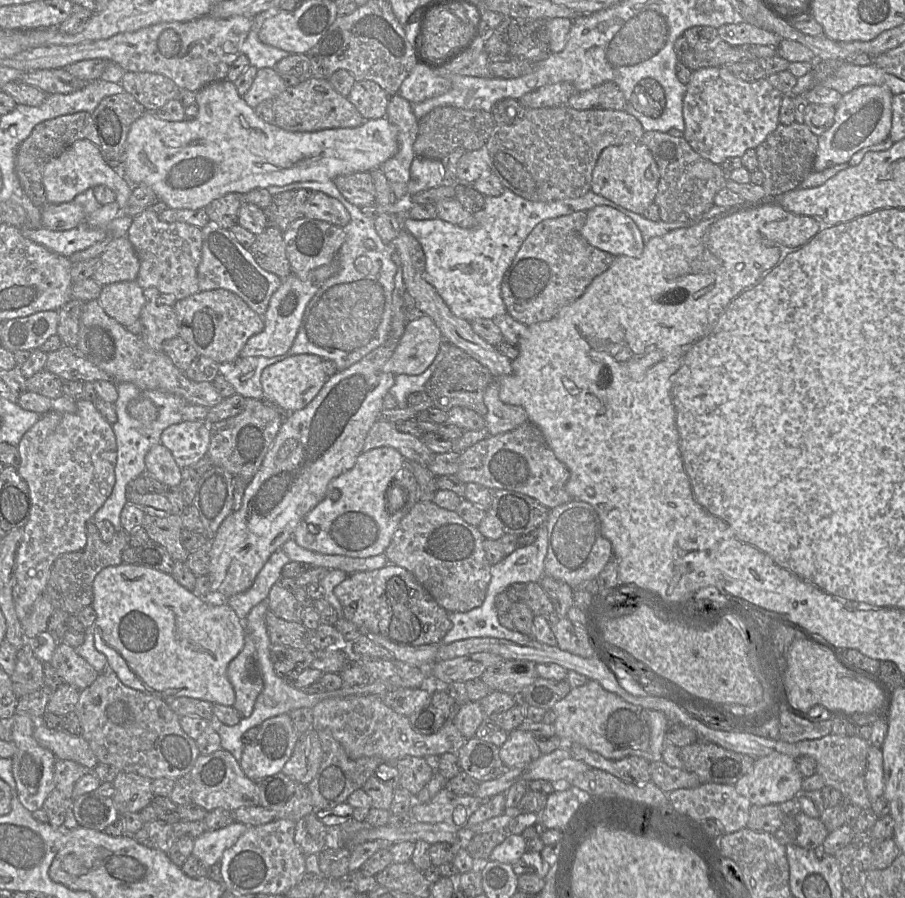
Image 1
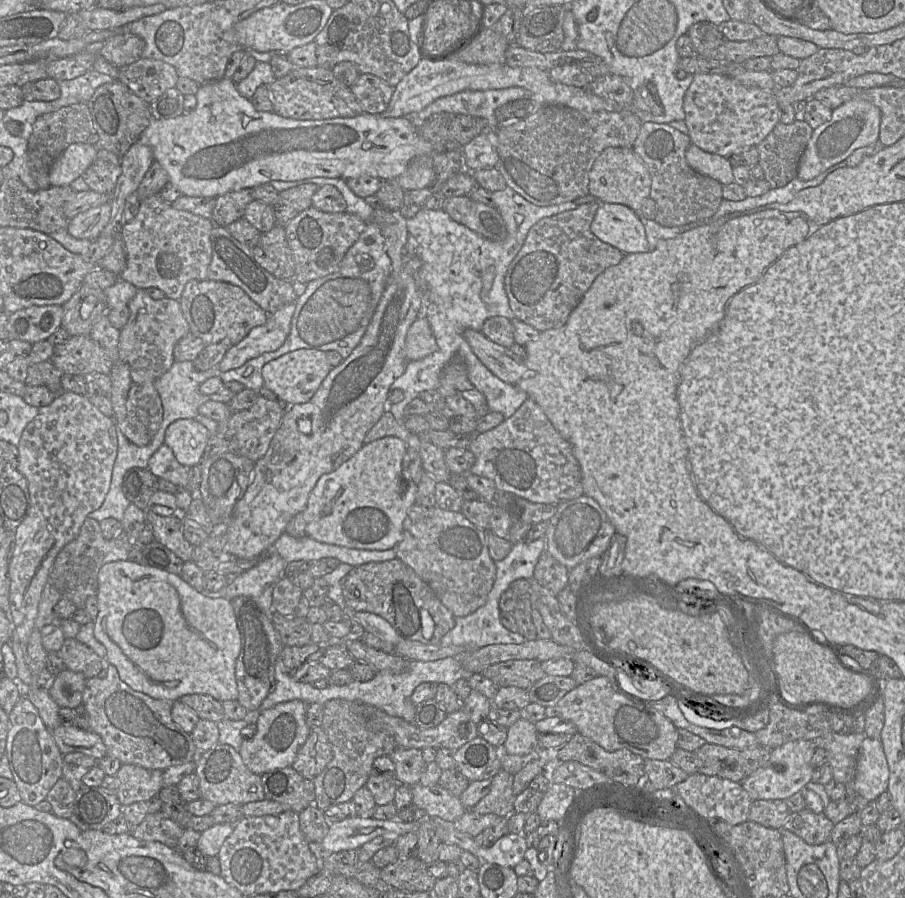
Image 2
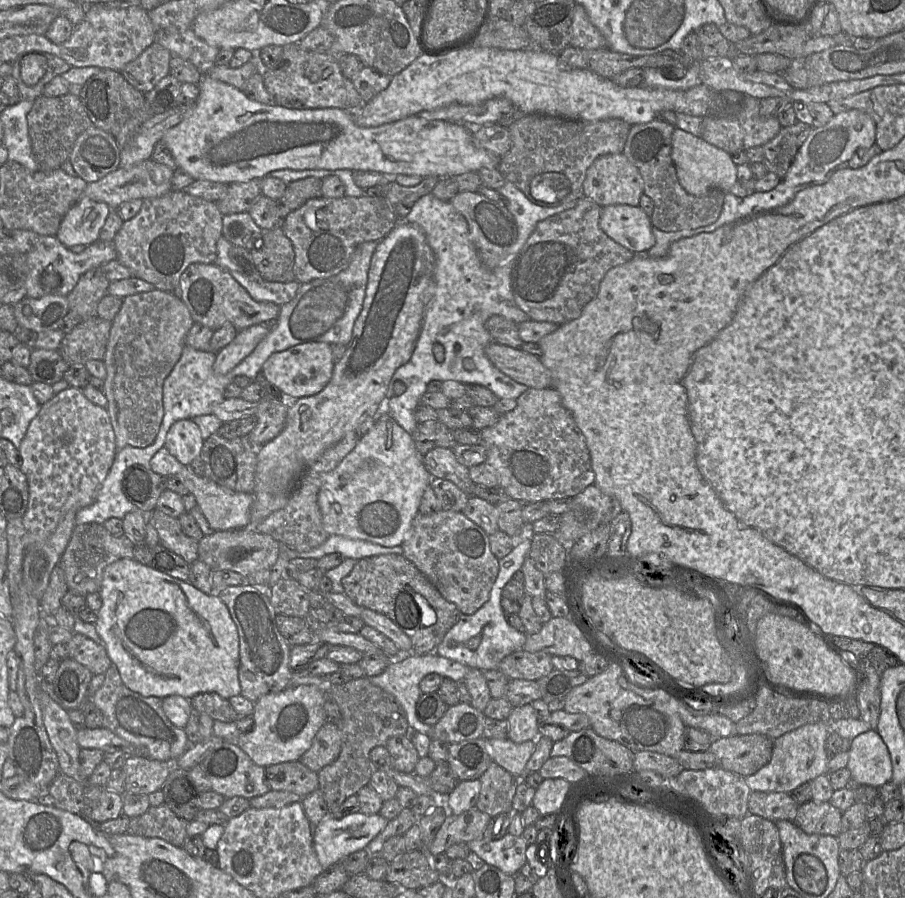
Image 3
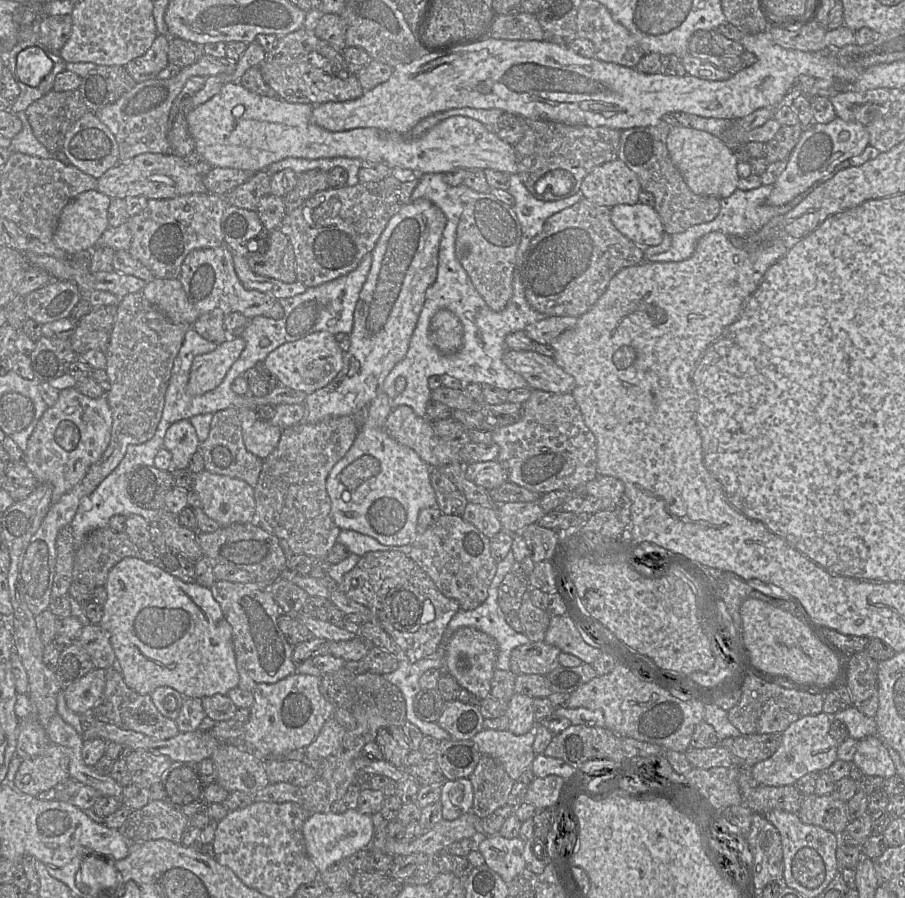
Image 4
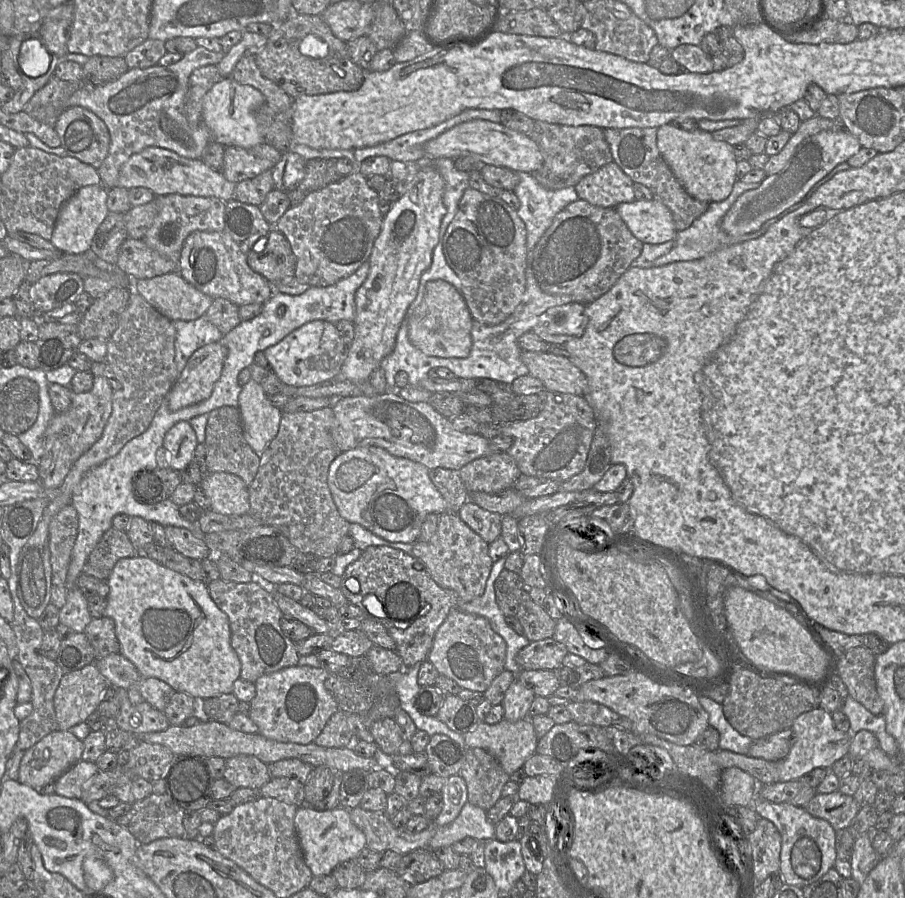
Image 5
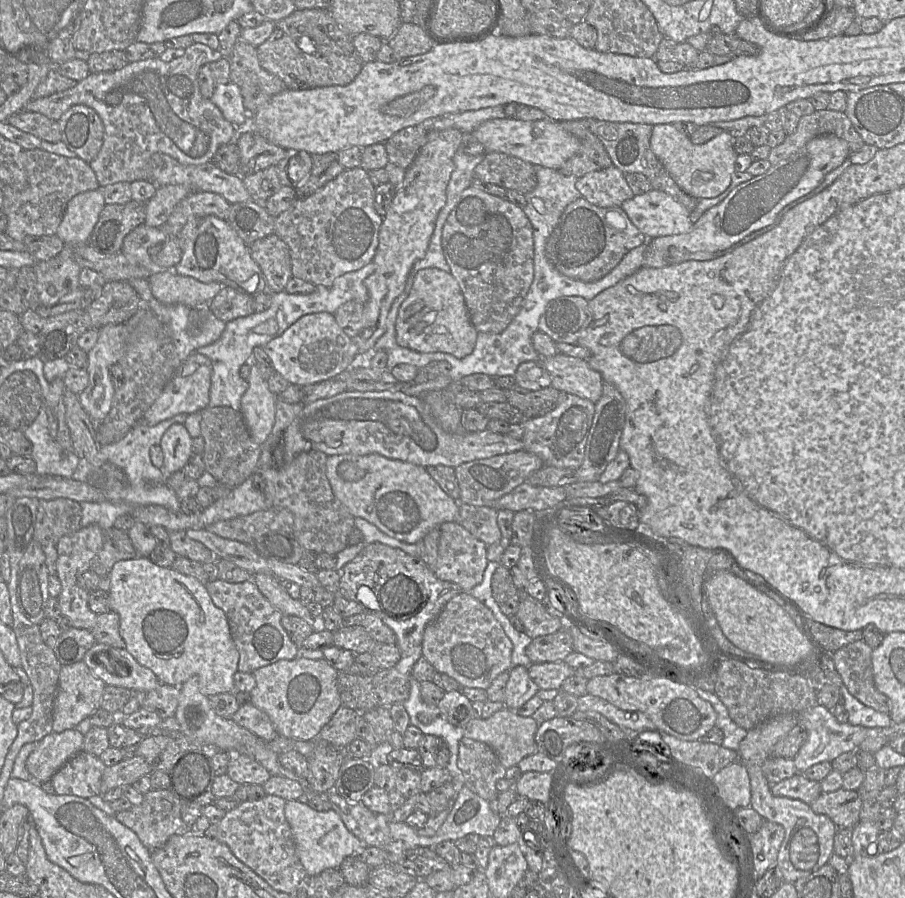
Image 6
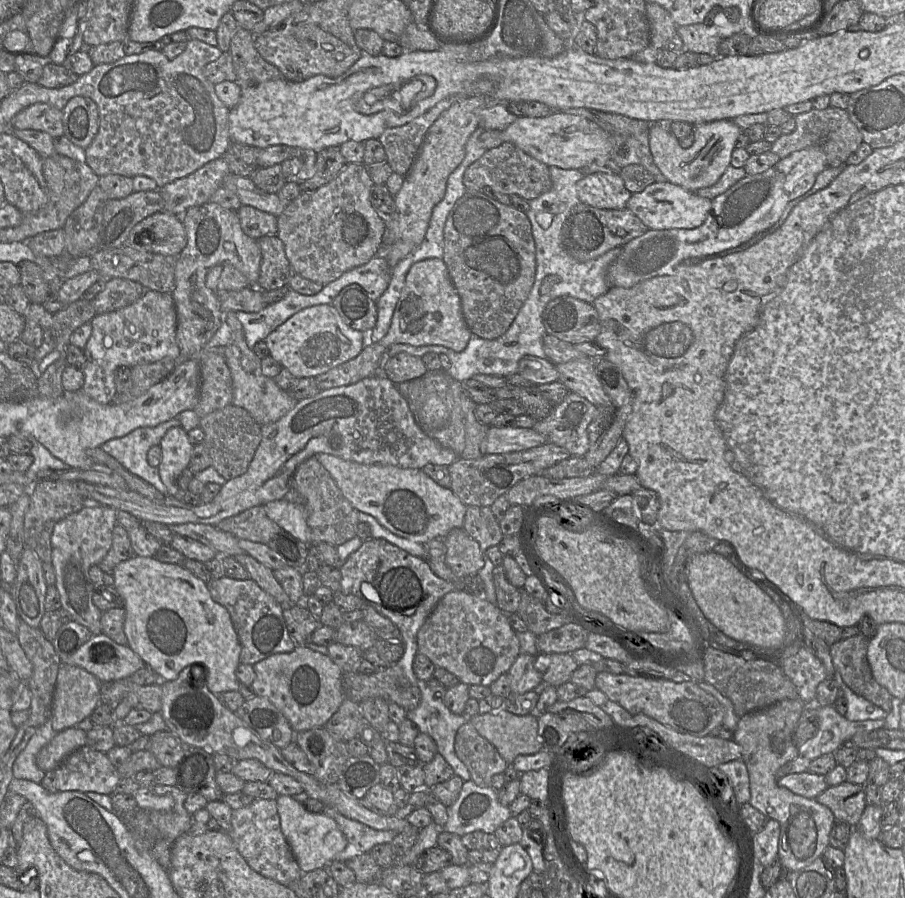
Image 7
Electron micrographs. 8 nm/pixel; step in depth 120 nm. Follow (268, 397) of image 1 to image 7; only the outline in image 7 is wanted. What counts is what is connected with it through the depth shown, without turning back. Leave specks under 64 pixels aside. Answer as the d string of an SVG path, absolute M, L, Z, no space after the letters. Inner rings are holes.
M332 304L300 310L265 339L270 355L296 378L308 378L355 358L367 343L367 335L349 327Z

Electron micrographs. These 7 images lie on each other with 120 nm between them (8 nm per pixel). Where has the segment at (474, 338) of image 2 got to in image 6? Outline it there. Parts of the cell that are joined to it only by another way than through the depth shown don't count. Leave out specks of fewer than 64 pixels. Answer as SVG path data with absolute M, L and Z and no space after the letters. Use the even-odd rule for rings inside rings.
M558 353L541 361L551 375L551 386L561 393L574 394L595 404L601 398L604 380L587 360Z

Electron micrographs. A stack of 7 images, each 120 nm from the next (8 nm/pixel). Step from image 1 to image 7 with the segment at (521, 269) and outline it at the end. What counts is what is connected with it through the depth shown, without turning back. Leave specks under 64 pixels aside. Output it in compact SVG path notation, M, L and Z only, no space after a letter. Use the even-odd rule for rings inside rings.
M581 202L571 210L563 225L562 241L564 249L573 259L586 262L613 248L622 247L647 230L647 226L628 208L598 209Z

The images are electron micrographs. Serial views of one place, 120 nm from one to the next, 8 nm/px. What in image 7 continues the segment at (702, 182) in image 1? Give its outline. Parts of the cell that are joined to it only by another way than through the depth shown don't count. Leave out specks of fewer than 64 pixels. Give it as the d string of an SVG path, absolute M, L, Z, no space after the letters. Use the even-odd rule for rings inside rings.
M570 108L565 110L565 112L568 114L579 115L591 122L594 122L609 135L613 145L610 157L620 168L631 164L637 164L644 167L654 177L655 182L667 181L666 177L655 164L649 148L651 123L629 118L620 114L602 112L587 108Z

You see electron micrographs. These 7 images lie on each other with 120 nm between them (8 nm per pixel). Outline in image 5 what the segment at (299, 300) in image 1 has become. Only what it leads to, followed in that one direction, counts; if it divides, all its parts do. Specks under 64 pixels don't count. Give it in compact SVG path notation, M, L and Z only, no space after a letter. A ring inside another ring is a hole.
M218 342L197 349L168 393L169 409L178 411L208 399L227 354L227 348Z

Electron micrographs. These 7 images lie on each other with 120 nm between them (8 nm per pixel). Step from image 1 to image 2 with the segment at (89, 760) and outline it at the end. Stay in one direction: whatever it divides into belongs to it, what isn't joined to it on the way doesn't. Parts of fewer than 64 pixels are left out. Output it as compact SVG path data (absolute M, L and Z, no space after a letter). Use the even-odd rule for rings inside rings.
M59 725L50 731L63 755L79 752L93 757L97 761L107 755L107 749L101 737L92 731L65 725Z

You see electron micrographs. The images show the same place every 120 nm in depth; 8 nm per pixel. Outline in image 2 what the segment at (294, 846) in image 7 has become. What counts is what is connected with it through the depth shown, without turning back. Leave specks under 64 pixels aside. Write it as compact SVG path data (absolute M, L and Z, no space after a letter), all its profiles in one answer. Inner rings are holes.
M358 816L349 817L341 821L330 822L320 847L323 854L358 850L378 836L397 839L409 832L417 834L417 823L419 822L402 822L398 819L377 820Z

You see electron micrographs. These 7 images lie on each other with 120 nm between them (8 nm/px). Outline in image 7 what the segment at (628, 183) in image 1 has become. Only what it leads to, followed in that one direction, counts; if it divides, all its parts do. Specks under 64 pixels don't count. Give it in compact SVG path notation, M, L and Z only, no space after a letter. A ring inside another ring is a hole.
M619 174L584 175L576 187L580 201L598 209L624 209L632 195Z

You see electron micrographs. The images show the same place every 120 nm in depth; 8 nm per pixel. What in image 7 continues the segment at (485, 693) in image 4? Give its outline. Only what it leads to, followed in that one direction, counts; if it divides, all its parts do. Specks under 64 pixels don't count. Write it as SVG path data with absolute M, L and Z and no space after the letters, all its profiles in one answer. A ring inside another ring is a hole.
M451 591L442 597L418 630L417 647L418 654L426 656L435 667L446 669L467 685L490 686L502 674L508 673L520 655L519 639L509 624L508 615L498 605L465 591Z

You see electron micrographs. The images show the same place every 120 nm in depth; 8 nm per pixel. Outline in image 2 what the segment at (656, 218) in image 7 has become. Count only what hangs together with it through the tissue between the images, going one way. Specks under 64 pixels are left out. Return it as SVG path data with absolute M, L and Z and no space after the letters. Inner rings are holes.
M600 203L591 231L599 240L625 255L650 250L639 215L623 204Z

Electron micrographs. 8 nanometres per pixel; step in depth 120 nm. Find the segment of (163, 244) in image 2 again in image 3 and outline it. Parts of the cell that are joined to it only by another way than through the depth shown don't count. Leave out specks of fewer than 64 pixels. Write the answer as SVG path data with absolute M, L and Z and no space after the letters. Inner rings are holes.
M171 191L163 196L143 200L138 214L123 222L115 236L117 259L126 266L133 277L145 280L158 290L177 293L183 272L194 263L214 264L217 242L223 236L223 214L217 203L206 201L181 191Z

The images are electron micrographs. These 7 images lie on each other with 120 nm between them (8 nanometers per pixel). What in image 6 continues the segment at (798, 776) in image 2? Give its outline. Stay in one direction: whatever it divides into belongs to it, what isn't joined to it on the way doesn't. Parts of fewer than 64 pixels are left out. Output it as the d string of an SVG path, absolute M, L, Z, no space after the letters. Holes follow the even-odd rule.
M815 705L798 714L798 723L807 731L807 739L793 758L798 773L820 762L832 762L835 758L848 751L856 751L867 736L868 728L850 723L840 723L832 712L822 705Z

